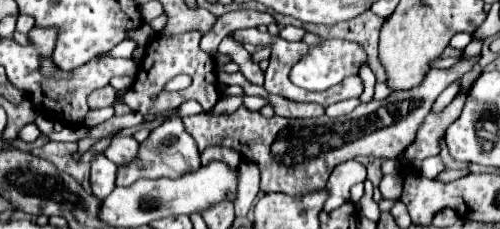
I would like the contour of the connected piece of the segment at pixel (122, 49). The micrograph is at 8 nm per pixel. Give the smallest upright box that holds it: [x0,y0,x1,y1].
[109,40,137,58]

